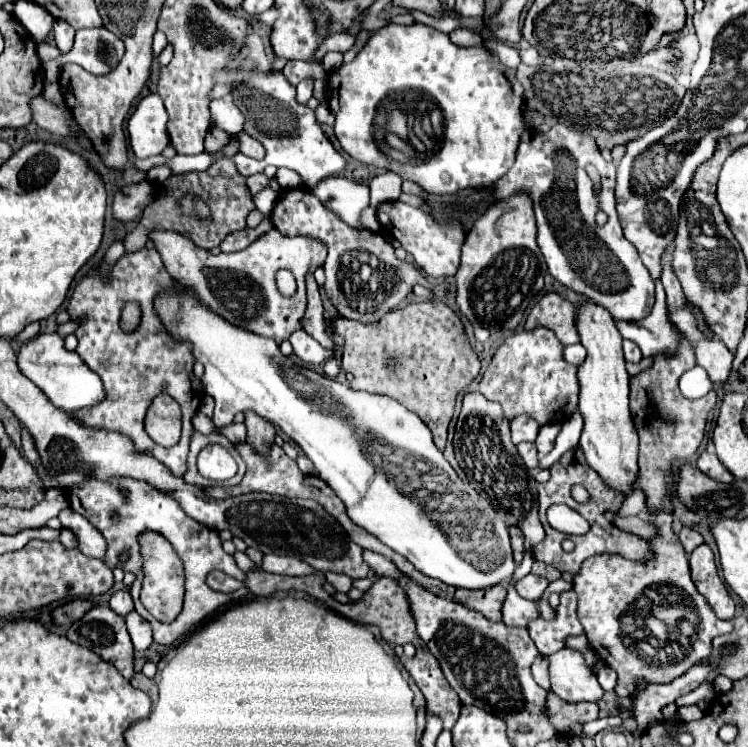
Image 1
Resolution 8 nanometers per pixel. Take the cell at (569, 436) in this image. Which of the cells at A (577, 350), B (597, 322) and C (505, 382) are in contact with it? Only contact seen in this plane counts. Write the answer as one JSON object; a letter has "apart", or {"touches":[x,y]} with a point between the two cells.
{"A":"apart","B":{"touches":[583,424]},"C":{"touches":[569,416]}}

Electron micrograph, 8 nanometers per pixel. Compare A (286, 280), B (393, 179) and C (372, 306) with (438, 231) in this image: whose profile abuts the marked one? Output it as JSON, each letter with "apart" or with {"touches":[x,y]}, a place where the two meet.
{"A":"apart","B":{"touches":[387,201]},"C":{"touches":[420,268]}}

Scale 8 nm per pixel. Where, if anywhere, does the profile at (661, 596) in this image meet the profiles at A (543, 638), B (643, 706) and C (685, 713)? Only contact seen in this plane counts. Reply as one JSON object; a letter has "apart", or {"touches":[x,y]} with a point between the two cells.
{"A":{"touches":[576,611]},"B":{"touches":[673,678]},"C":"apart"}

